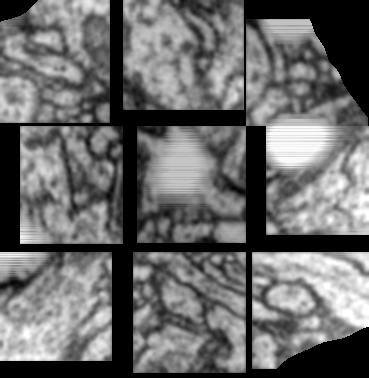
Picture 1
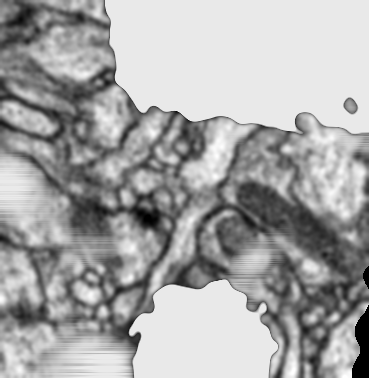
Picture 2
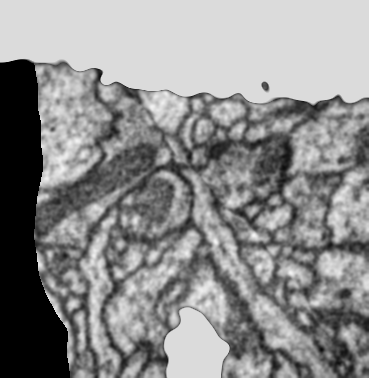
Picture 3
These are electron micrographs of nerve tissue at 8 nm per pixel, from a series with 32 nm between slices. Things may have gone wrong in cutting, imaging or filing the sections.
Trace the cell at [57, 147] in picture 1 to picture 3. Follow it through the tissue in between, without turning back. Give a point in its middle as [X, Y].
[364, 209]

